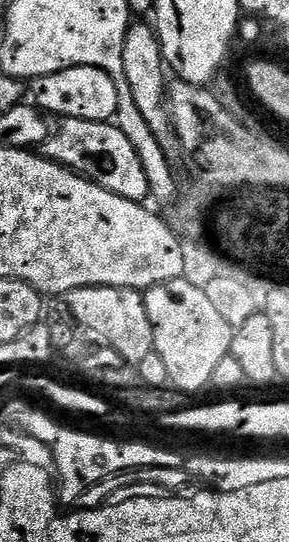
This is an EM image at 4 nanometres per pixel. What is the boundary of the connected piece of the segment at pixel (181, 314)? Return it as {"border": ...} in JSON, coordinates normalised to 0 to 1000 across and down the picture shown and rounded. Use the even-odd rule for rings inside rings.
{"border":[[[623,515],[574,518],[505,535],[516,596],[529,596],[536,649],[571,662],[585,685],[585,705],[633,725],[675,725],[720,716],[737,699],[737,685],[765,662],[799,648],[806,611],[792,596],[737,566],[723,544],[709,544],[702,526]]]}

